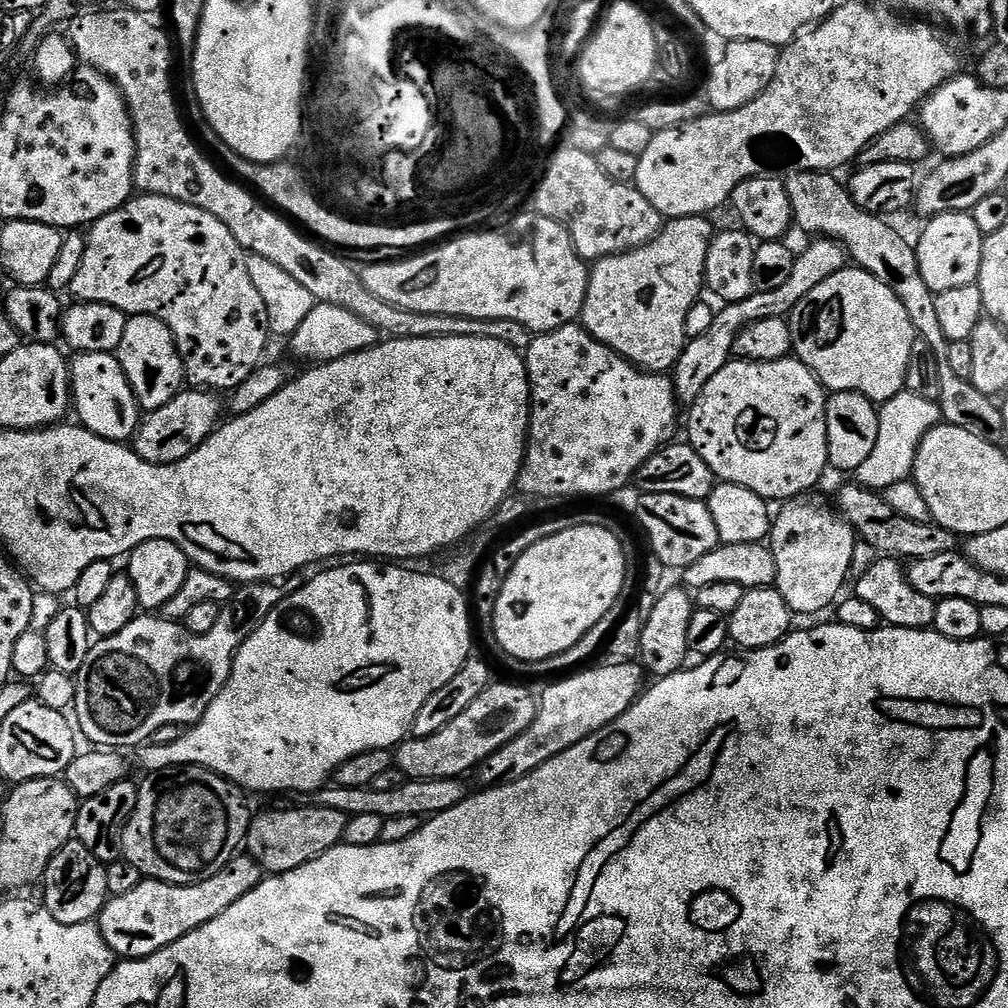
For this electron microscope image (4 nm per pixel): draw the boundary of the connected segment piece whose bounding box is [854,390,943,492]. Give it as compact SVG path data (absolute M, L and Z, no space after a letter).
M907 390L888 399L879 409L877 445L874 446L870 458L866 458L862 466L854 473L854 478L864 488L883 492L894 483L911 477L922 438L941 423L943 416L937 401L921 398Z

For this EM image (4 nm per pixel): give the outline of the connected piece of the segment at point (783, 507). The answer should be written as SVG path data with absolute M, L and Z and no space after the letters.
M817 494L796 496L793 500L785 500L779 505L772 522L770 547L776 563L776 583L774 587L786 598L786 606L797 617L812 616L815 612L824 612L833 607L841 599L840 591L844 583L849 583L849 572L854 552L858 543L856 531L851 528L844 517L831 503L828 504Z

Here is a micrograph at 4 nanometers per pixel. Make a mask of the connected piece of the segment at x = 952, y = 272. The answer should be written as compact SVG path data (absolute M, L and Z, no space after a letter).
M944 212L927 221L920 241L915 241L918 266L926 286L934 293L942 290L954 290L957 286L970 286L980 279L982 266L982 246L984 235L978 230L974 218L966 212Z

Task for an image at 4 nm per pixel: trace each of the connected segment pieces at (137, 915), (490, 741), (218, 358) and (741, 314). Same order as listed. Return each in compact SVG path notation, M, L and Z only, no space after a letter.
M237 854L223 872L197 884L167 884L161 880L141 879L134 890L114 896L104 905L98 917L102 938L117 957L144 960L150 954L178 942L198 926L218 918L222 910L230 910L238 898L246 898L254 886L265 879L266 873L253 856Z
M493 682L478 699L450 722L450 726L442 726L438 734L430 734L430 738L408 738L395 749L394 764L404 771L408 780L441 780L442 778L460 778L472 767L483 765L489 756L499 748L506 746L536 717L538 700L531 696L520 684L499 684Z
M140 194L118 210L114 210L97 220L95 224L91 225L86 239L88 245L86 246L86 254L82 254L82 266L78 266L78 274L74 274L74 282L70 282L67 289L73 296L73 301L81 304L105 303L106 306L116 307L127 313L128 316L156 316L172 331L172 336L176 340L176 349L180 351L180 357L184 363L187 383L193 389L215 390L217 393L224 394L242 382L246 382L246 378L250 378L250 374L254 374L254 370L260 367L265 359L264 351L268 348L268 340L270 341L266 302L262 302L262 294L258 294L254 282L250 282L249 253L245 252L243 246L237 242L234 234L230 234L228 227L222 222L218 222L218 218L214 218L214 214L206 214L206 210L198 210L198 206L183 204L165 196Z
M816 238L811 243L812 245L804 253L801 251L797 255L796 265L790 273L790 279L783 286L778 286L778 290L755 291L750 298L742 302L724 304L716 313L714 326L710 326L706 334L701 334L700 337L685 343L684 353L678 358L674 369L676 398L681 405L695 404L702 390L706 390L706 382L710 382L710 378L714 378L714 374L718 374L718 370L725 368L733 359L732 347L738 338L740 329L748 328L755 320L791 316L794 306L798 306L798 302L802 302L802 298L806 298L806 294L810 294L814 286L822 286L826 278L838 274L846 267L844 245L827 238Z

